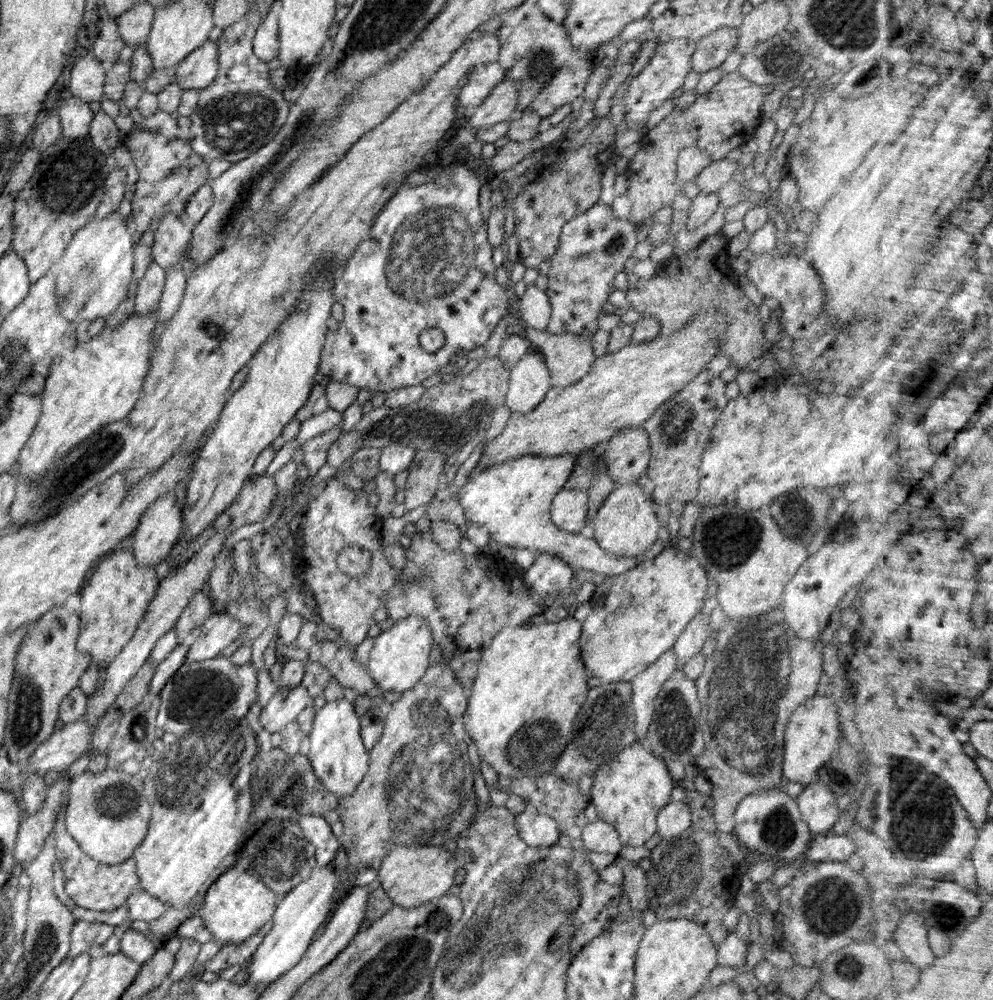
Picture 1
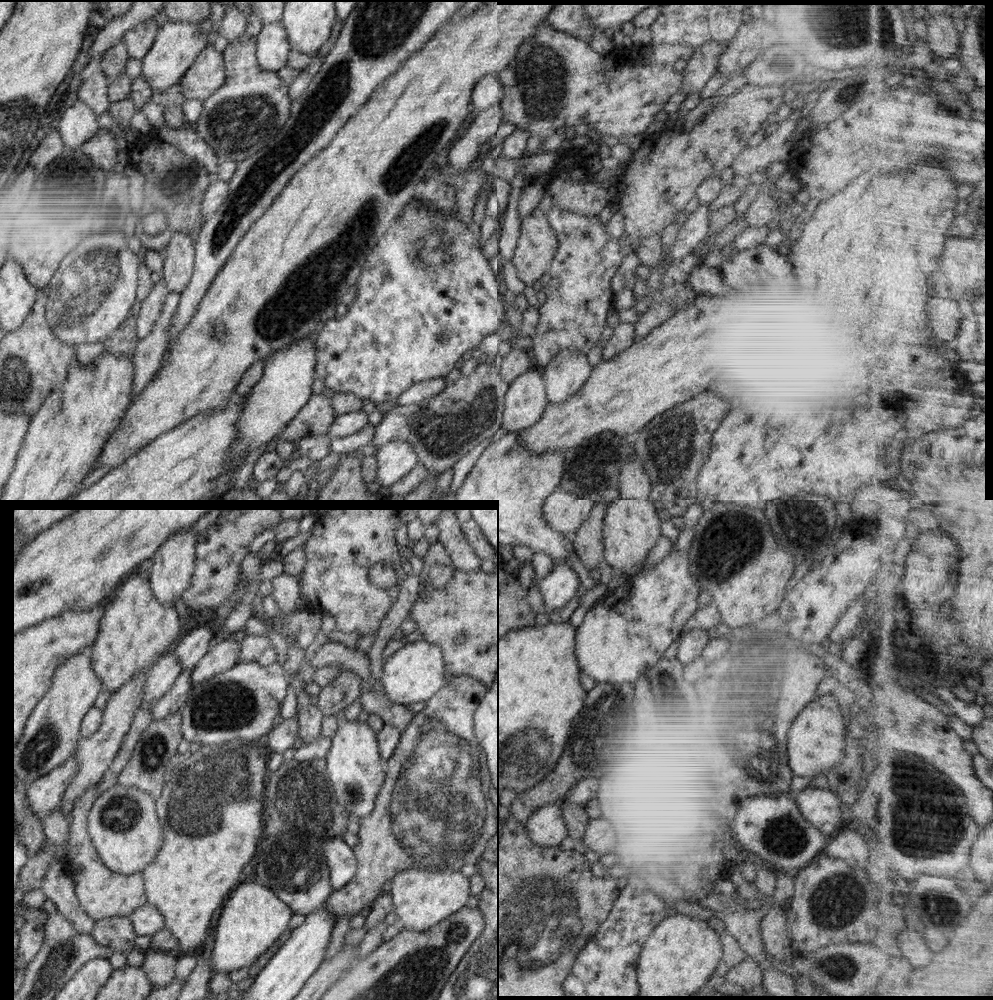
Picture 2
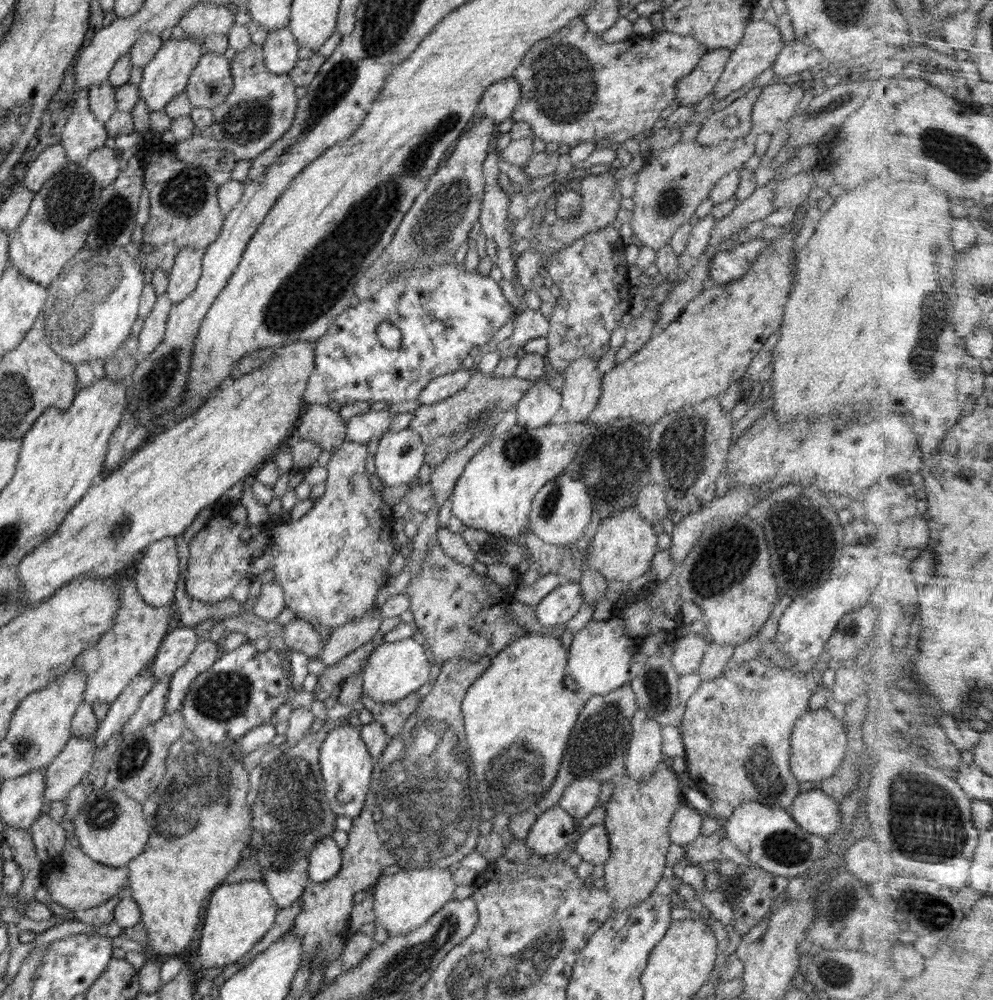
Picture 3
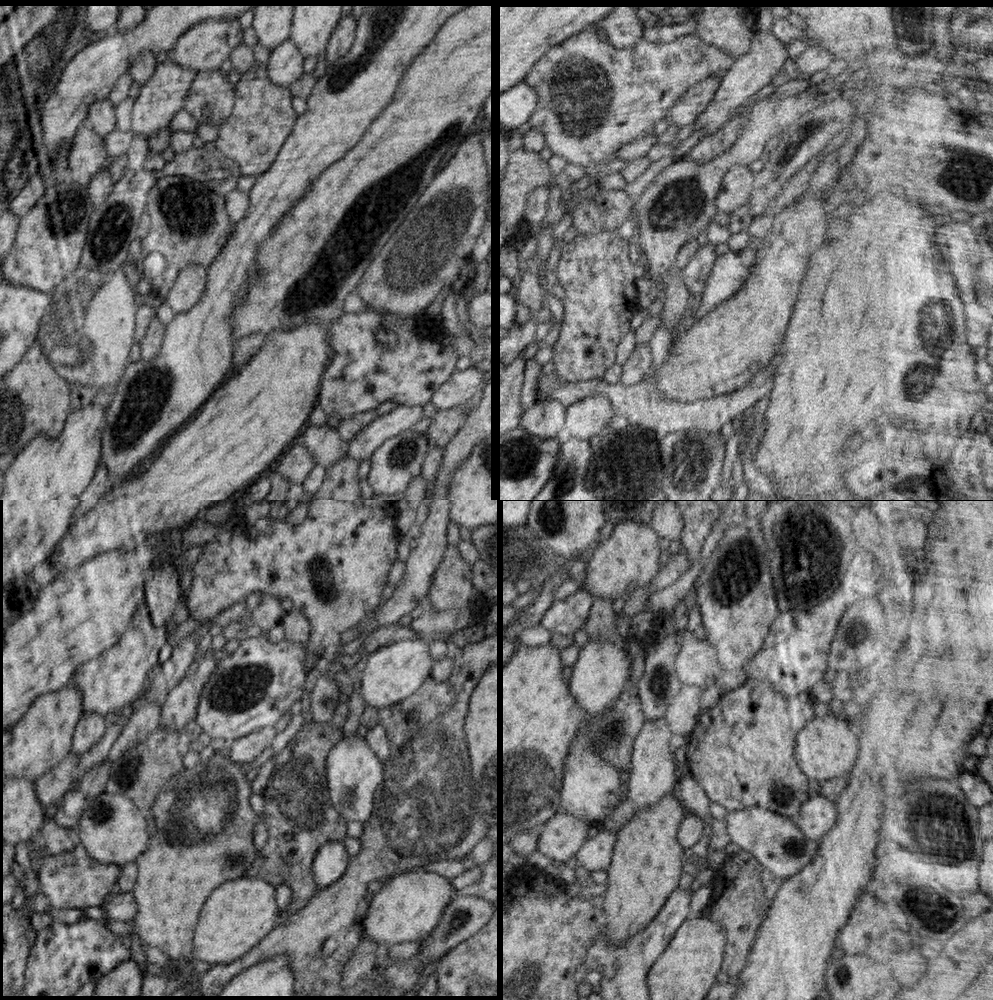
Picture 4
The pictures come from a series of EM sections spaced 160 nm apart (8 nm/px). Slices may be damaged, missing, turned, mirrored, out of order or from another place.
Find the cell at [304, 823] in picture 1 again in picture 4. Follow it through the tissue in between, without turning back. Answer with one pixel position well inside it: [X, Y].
[333, 859]

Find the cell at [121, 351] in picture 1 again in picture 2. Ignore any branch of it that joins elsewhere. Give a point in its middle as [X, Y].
[65, 440]

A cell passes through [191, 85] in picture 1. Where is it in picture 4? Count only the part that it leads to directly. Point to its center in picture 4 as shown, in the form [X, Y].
[210, 100]

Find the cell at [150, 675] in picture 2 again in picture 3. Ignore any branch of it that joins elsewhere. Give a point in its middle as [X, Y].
[126, 705]

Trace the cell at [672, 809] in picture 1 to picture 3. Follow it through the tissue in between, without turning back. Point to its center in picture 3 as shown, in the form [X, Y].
[685, 826]

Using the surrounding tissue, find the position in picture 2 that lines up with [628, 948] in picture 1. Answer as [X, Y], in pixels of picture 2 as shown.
[630, 944]

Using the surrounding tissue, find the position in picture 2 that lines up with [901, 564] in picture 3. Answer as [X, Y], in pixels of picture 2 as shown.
[903, 560]

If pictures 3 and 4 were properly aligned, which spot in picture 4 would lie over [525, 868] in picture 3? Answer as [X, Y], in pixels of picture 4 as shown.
[531, 868]

